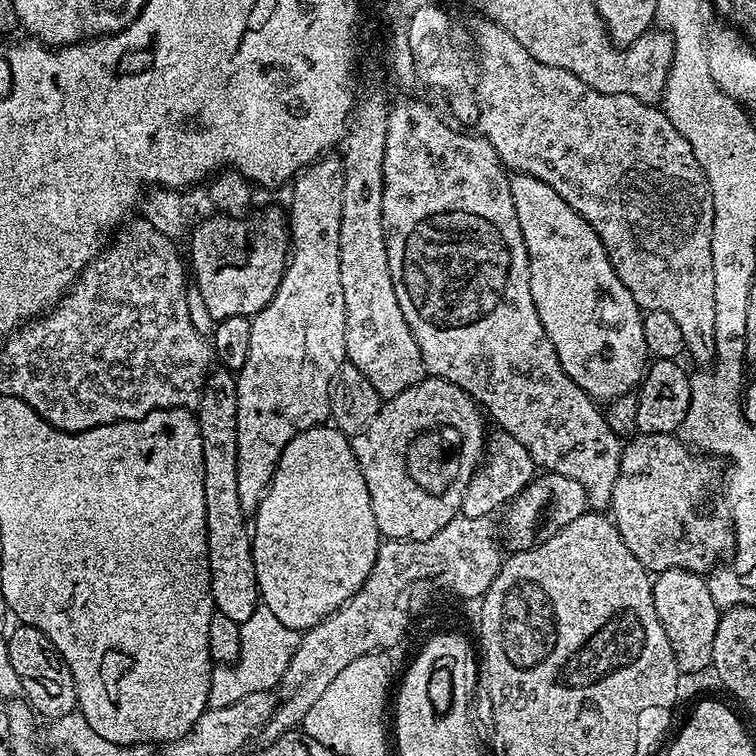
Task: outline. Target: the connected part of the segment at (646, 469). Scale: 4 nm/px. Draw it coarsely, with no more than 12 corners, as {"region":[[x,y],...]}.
{"region":[[676,434],[623,445],[610,516],[649,573],[735,548],[722,468]]}

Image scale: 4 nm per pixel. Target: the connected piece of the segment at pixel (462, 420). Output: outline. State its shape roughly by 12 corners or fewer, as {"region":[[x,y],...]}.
{"region":[[429,375],[351,437],[384,540],[461,515],[485,413]]}

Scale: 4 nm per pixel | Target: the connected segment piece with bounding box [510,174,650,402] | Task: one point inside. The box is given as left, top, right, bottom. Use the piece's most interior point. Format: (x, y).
(587, 311)

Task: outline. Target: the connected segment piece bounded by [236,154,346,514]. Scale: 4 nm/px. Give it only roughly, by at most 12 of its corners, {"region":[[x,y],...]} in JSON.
{"region":[[344,166],[291,181],[290,255],[238,369],[236,490],[330,416]]}

